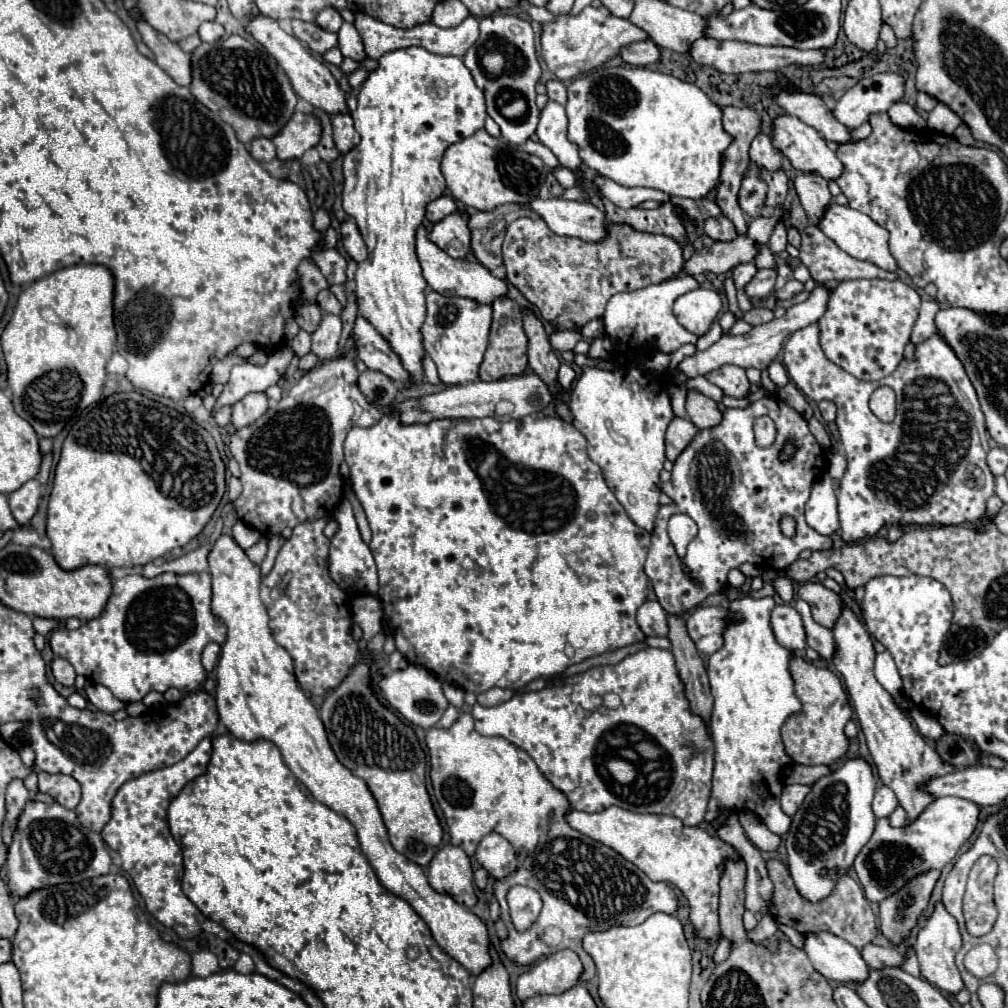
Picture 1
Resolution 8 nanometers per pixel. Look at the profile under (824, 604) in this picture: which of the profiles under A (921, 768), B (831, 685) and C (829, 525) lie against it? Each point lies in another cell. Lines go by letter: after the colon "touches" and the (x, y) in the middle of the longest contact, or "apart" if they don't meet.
A: touches (838, 617)
B: apart
C: apart

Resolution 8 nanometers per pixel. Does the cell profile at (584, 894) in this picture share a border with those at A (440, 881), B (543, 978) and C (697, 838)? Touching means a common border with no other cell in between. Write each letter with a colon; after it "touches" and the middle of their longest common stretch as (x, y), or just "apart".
A: touches (462, 848)
B: touches (561, 950)
C: touches (619, 853)

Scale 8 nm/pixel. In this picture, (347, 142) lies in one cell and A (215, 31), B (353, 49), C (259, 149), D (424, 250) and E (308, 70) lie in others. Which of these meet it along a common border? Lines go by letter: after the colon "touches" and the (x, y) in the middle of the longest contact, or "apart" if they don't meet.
A: apart
B: apart
C: apart
D: apart
E: touches (340, 112)

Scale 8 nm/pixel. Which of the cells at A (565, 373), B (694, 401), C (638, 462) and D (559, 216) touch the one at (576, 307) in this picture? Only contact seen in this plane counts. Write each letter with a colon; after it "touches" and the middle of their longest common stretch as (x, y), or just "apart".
A: apart
B: apart
C: touches (636, 289)
D: touches (572, 236)

